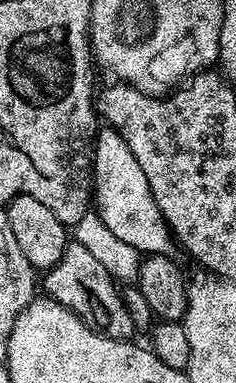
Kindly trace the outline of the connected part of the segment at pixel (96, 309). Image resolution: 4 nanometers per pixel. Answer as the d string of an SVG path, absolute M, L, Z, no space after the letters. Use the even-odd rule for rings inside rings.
M76 241L68 242L65 253L55 265L42 276L41 287L48 296L67 307L86 327L93 328L98 335L110 339L130 340L136 334L133 317L125 309L125 301L116 280L106 271L105 266L89 253L85 246Z

